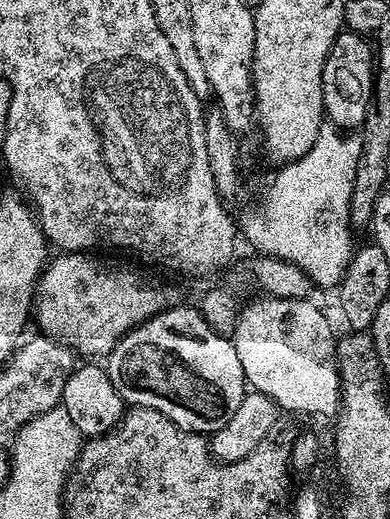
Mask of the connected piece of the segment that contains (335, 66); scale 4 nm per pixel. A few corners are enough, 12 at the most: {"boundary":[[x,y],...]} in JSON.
{"boundary":[[342,31],[322,67],[324,116],[363,126],[372,98],[374,50]]}

